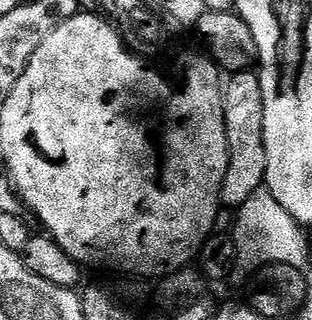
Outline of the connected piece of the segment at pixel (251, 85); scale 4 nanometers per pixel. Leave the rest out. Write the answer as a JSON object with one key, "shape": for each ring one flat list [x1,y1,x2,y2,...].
{"shape":[[241,71,227,78,223,91,222,111,228,144,228,170,220,199,228,209,235,211,242,203,246,203,246,199,250,199,250,195,254,195,254,191,265,188,266,143,264,142,262,83,255,72]]}

